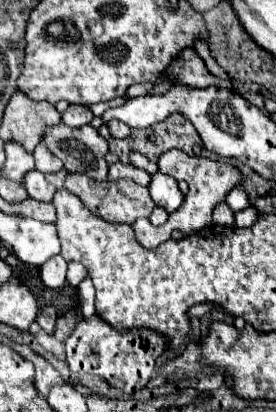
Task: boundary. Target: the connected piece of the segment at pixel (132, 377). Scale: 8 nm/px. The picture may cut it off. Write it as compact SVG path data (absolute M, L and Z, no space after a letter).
M92 316L88 320L78 322L74 332L68 336L68 340L65 341L65 354L71 372L77 373L82 370L102 374L102 378L108 384L126 394L132 394L144 388L148 380L154 376L156 358L166 350L166 346L168 346L166 336L158 334L156 330L138 328L118 332L100 316Z

